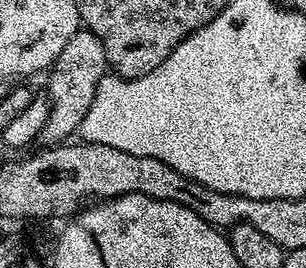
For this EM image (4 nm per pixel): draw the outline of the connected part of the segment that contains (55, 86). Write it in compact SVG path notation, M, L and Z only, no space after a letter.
M78 30L71 34L71 42L63 46L63 54L55 58L53 67L48 69L49 92L47 99L49 101L49 117L47 124L41 130L40 139L46 145L52 146L70 139L69 136L78 131L87 114L91 110L91 101L95 98L97 83L107 74L109 63L107 54L103 50L103 42L88 30Z

